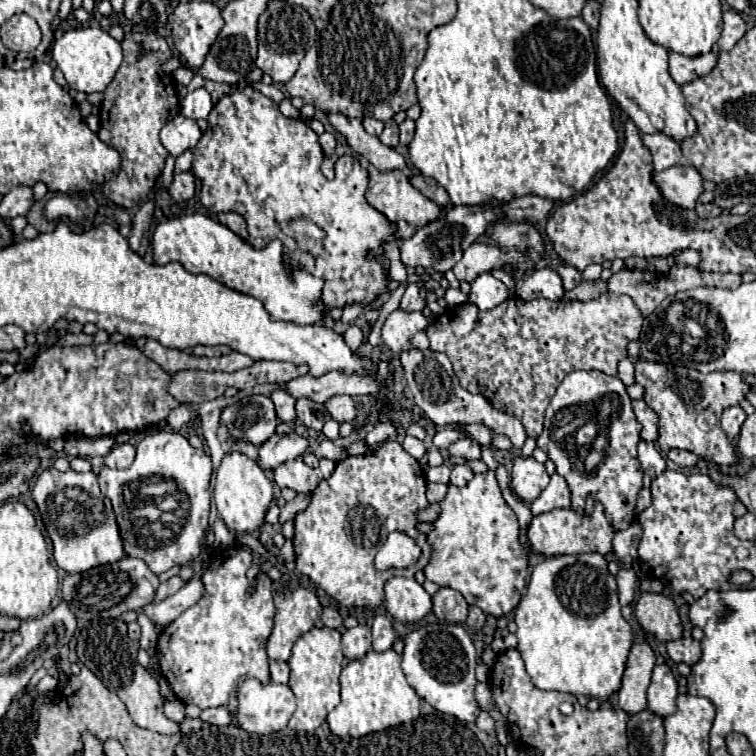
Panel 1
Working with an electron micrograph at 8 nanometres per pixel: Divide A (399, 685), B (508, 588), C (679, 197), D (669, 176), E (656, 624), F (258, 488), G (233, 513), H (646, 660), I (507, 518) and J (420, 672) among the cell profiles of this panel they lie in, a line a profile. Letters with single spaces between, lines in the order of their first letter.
A
B I
C D
E
F G
H
J

